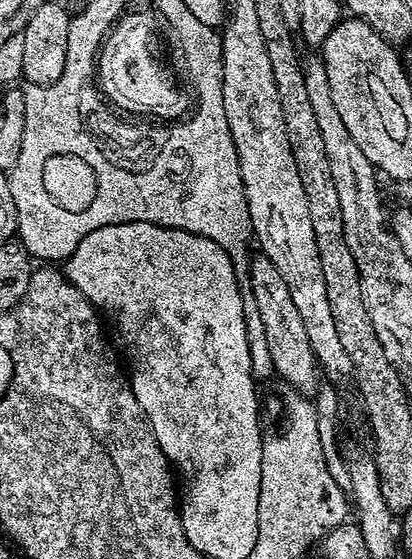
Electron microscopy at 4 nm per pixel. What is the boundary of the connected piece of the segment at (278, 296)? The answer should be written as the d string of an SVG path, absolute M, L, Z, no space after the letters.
M257 256L258 258L251 257L249 259L250 262L250 294L248 290L248 298L254 301L254 310L258 313L258 326L262 329L262 338L266 341L266 354L270 357L270 362L274 365L274 370L279 374L280 377L283 378L284 381L290 385L289 389L293 391L293 393L301 394L303 398L310 400L315 396L321 395L322 390L322 382L324 383L324 375L322 372L322 367L318 365L318 361L316 360L316 356L312 352L312 344L308 340L308 332L304 332L304 320L300 320L300 312L296 312L296 304L292 304L292 296L288 296L288 284L284 284L284 276L280 276L280 272L276 272L276 264L272 264L267 260L264 256Z

